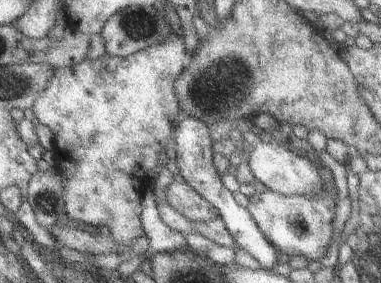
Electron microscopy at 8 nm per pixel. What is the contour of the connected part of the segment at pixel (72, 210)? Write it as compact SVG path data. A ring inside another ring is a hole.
M170 30L161 43L127 57L101 54L97 59L83 58L69 67L51 66L51 79L29 109L33 117L53 134L53 166L57 167L60 179L63 179L61 185L67 219L91 227L107 227L113 241L121 245L129 246L133 240L144 235L140 213L142 198L148 194L146 175L155 169L161 148L172 144L175 127L172 122L178 112L173 81L187 65L188 57L183 37Z

